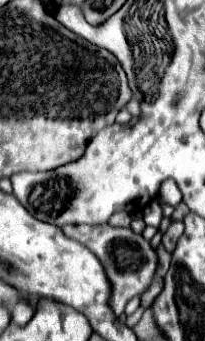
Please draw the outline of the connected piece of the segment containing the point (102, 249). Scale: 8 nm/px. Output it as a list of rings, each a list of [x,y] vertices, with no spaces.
[[[65,225],[63,233],[67,237],[77,239],[85,247],[89,247],[99,261],[105,265],[109,281],[111,281],[111,307],[115,315],[121,315],[125,311],[125,305],[131,297],[145,293],[153,279],[153,271],[157,267],[157,253],[151,249],[151,245],[141,237],[135,235],[131,229],[123,227],[111,227],[111,225]]]

